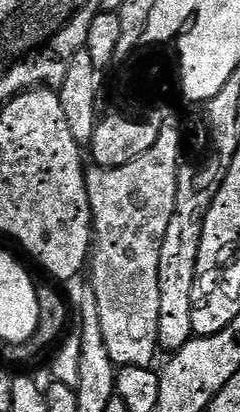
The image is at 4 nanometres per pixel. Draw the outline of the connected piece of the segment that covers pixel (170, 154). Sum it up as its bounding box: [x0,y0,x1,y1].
[85,116,182,369]

